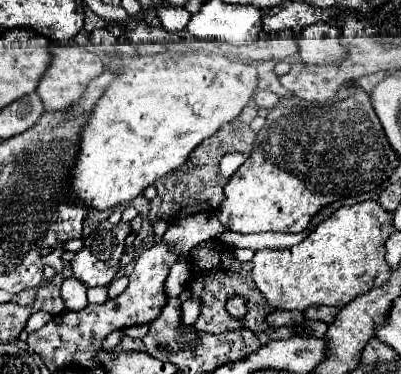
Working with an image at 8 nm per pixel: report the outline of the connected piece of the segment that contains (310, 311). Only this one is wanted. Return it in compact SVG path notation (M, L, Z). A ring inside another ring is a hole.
M309 306L303 314L305 314L305 320L321 320L321 322L327 322L331 324L333 318L337 316L339 308L335 306Z

